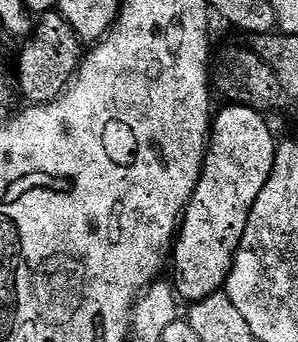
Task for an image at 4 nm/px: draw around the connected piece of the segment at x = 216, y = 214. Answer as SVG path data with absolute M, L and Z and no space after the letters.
M239 104L217 109L210 125L210 142L200 182L182 213L172 249L172 287L183 301L203 300L223 291L234 265L234 253L244 238L248 218L260 190L274 169L276 139L261 112Z

